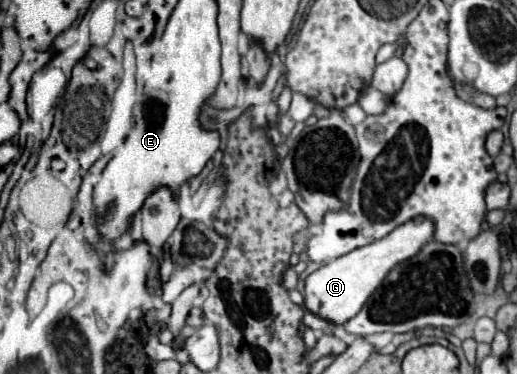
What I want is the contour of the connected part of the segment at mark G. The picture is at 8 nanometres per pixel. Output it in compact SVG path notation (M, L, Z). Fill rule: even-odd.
M415 217L399 225L399 229L393 229L387 237L333 259L305 279L305 307L333 321L335 325L343 325L345 321L349 321L349 317L355 317L361 311L365 301L375 293L375 289L383 283L391 269L415 257L433 239L433 235L433 221L427 217Z

